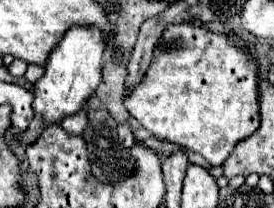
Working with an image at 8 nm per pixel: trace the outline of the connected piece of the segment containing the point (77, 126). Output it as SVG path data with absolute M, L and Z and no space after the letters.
M83 109L83 111L77 111L75 115L69 115L67 119L63 119L61 127L63 127L65 131L69 131L69 133L77 133L77 135L81 135L83 129L87 127L87 111Z

